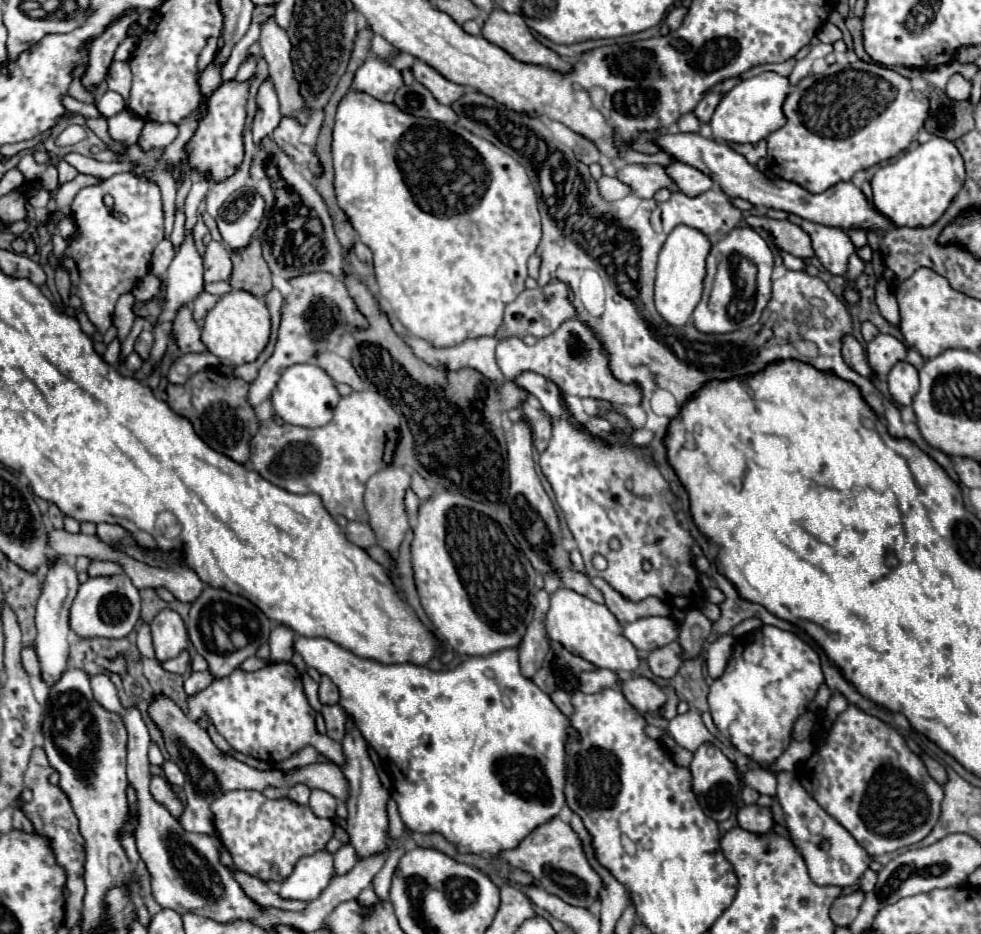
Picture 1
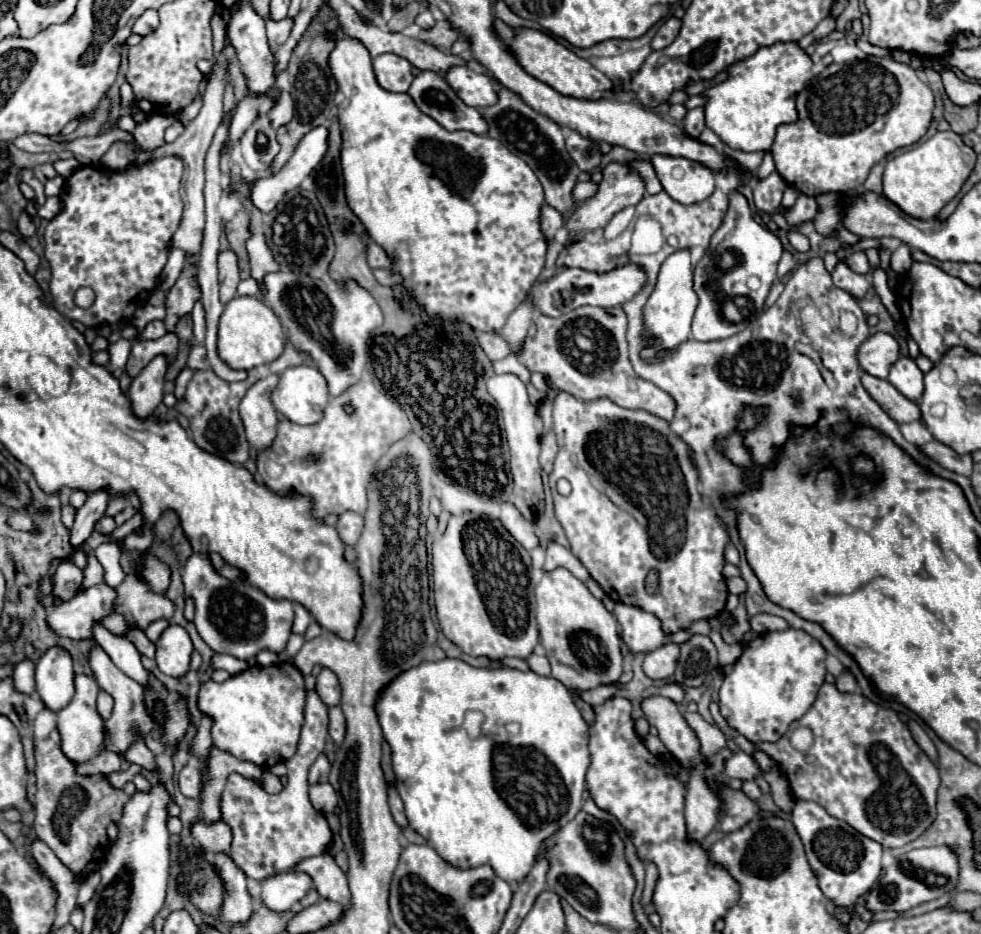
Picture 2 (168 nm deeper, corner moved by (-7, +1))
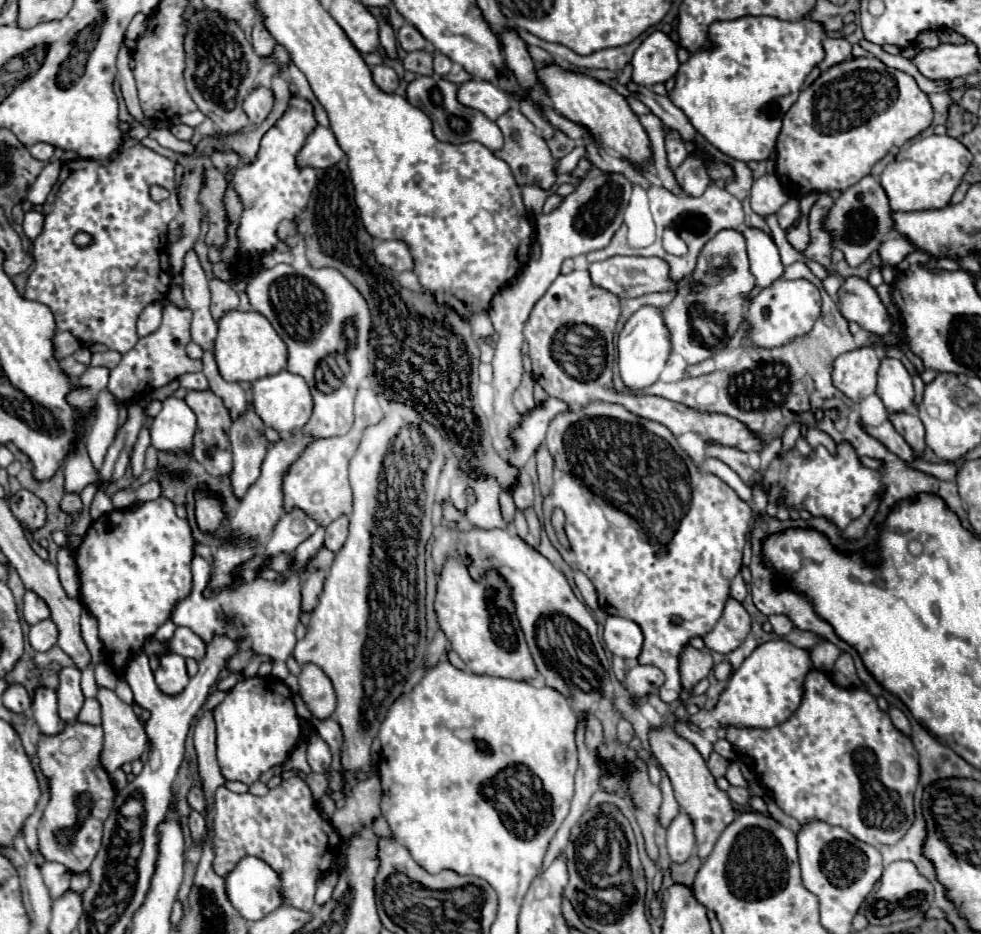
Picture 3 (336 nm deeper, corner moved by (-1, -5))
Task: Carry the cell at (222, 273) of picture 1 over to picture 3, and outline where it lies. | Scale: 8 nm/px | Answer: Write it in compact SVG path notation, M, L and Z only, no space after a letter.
M210 279L210 293L212 293L212 317L218 321L226 311L238 309L238 293L230 287L230 283L222 279Z

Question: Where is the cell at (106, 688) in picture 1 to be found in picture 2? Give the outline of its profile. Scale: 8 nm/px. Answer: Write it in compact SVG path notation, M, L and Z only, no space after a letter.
M100 691L100 693L98 693L96 709L98 709L98 715L100 715L104 721L110 719L110 715L112 715L112 707L114 707L114 699L112 699L108 693Z

